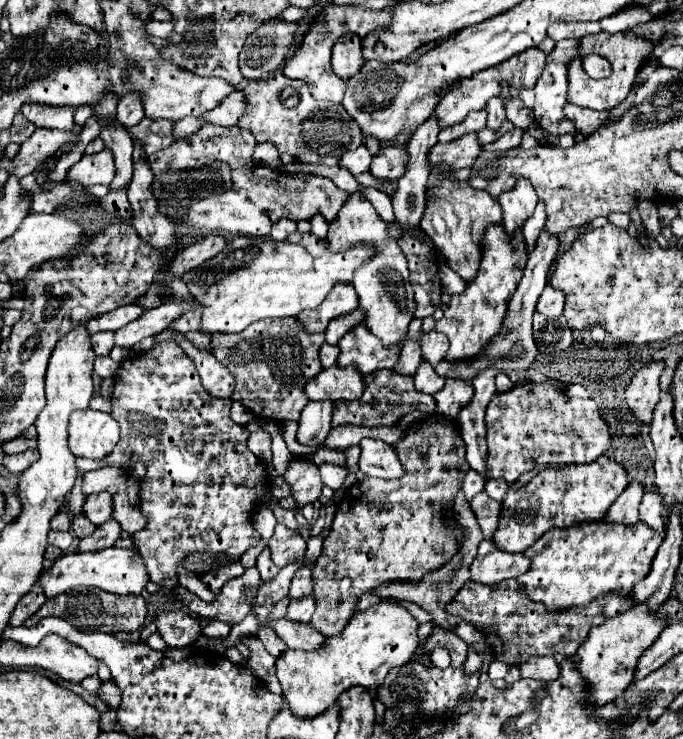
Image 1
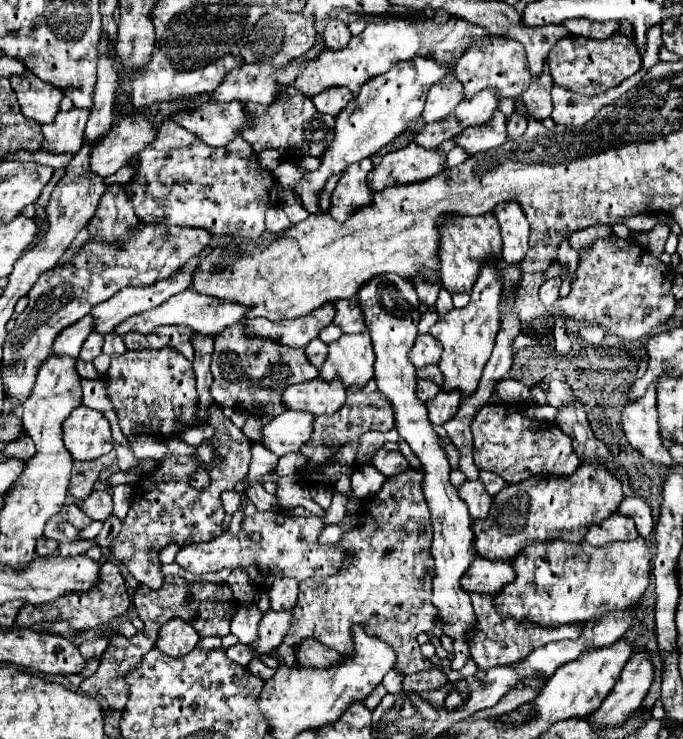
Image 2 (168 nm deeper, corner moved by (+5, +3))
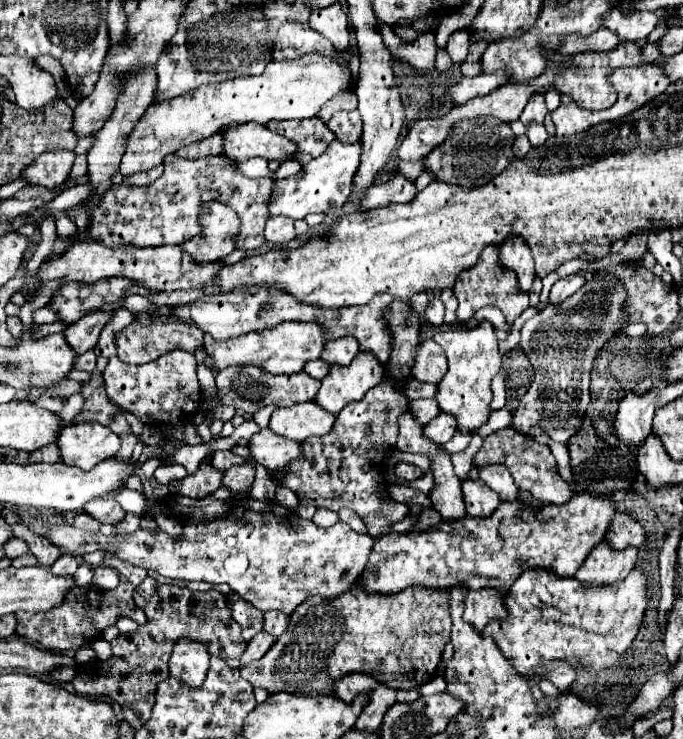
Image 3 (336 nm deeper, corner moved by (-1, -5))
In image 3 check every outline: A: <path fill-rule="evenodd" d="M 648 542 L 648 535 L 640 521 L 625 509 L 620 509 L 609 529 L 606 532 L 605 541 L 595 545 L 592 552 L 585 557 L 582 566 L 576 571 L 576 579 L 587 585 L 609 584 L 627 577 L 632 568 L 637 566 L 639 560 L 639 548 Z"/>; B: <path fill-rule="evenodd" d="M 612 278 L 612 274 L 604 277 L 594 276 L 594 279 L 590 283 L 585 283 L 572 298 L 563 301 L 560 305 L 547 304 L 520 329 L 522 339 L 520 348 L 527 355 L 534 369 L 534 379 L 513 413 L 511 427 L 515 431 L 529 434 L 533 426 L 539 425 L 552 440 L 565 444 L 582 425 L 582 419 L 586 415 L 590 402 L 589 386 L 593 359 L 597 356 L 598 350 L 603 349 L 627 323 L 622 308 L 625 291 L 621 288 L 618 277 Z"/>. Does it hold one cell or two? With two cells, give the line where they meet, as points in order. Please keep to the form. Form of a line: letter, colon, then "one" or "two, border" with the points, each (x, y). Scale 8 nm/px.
A: two, border (605, 539), (616, 549), (629, 545), (638, 548)
B: one

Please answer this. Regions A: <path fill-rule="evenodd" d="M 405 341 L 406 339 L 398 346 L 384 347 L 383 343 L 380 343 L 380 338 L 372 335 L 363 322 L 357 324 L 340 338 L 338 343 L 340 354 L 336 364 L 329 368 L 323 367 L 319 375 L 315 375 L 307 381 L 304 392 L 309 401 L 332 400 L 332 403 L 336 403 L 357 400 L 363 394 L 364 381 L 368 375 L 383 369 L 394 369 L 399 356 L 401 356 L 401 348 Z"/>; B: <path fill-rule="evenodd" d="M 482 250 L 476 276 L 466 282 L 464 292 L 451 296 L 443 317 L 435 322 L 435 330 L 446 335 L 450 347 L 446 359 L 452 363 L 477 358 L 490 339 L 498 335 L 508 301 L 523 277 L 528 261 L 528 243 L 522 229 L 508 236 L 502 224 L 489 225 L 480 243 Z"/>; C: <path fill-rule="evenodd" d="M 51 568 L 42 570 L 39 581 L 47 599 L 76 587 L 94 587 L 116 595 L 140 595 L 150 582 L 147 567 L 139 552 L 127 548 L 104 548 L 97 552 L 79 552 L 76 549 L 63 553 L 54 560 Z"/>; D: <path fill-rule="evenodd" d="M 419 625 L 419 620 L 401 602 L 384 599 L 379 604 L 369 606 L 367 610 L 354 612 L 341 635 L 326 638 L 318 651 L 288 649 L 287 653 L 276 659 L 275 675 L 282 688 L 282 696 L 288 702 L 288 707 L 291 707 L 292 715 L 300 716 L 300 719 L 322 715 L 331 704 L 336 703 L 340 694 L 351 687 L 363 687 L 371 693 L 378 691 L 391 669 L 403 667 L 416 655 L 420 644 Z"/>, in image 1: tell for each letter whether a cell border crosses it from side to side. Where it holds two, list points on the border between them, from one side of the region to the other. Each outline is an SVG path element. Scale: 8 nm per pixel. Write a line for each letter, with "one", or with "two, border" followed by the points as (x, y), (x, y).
A: two, border (336, 364), (344, 366), (353, 364), (365, 377)
B: one
C: one
D: one

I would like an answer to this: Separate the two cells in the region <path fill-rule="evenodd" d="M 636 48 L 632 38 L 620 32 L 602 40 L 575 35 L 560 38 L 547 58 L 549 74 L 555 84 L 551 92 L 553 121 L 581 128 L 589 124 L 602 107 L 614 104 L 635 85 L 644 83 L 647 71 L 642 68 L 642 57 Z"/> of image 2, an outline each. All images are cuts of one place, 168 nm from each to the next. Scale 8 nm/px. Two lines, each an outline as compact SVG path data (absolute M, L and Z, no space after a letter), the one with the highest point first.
M620 32L602 40L575 35L563 37L548 55L549 74L555 85L566 90L585 96L601 95L641 70L642 57L636 48L632 38Z
M641 68L640 71L624 80L620 85L595 96L576 94L555 85L551 92L553 101L551 117L558 125L581 128L582 125L589 124L590 120L597 116L602 107L614 104L620 96L633 89L635 85L644 83L646 72L646 69Z

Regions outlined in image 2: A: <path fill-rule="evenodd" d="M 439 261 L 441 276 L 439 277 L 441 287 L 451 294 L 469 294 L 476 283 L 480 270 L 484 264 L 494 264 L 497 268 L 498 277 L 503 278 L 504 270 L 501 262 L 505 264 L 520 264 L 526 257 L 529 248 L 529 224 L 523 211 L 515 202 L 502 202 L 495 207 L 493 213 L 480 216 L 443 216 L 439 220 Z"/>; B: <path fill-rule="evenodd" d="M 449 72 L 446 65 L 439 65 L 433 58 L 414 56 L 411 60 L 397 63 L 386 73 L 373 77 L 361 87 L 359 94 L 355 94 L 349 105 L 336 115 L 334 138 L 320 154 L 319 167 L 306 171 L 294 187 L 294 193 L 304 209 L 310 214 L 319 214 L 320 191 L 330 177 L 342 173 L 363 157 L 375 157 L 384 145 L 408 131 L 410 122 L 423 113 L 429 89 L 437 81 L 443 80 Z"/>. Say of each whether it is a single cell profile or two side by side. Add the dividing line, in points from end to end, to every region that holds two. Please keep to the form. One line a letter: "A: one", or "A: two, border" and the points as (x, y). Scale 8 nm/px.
A: two, border (493, 213), (502, 240), (503, 261)
B: one

